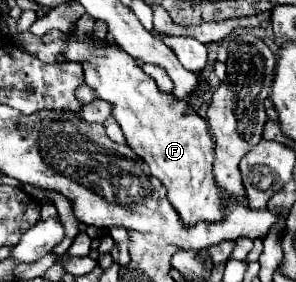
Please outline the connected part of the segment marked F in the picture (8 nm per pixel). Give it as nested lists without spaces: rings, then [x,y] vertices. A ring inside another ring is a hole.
[[[69,34],[67,56],[69,60],[79,60],[83,64],[85,84],[95,88],[101,100],[113,104],[113,116],[119,122],[127,144],[145,160],[151,174],[165,184],[169,202],[177,210],[181,224],[191,228],[197,222],[221,222],[225,218],[225,200],[213,176],[215,144],[207,130],[207,122],[173,94],[159,92],[155,80],[117,46],[95,48],[93,42],[81,46]]]

